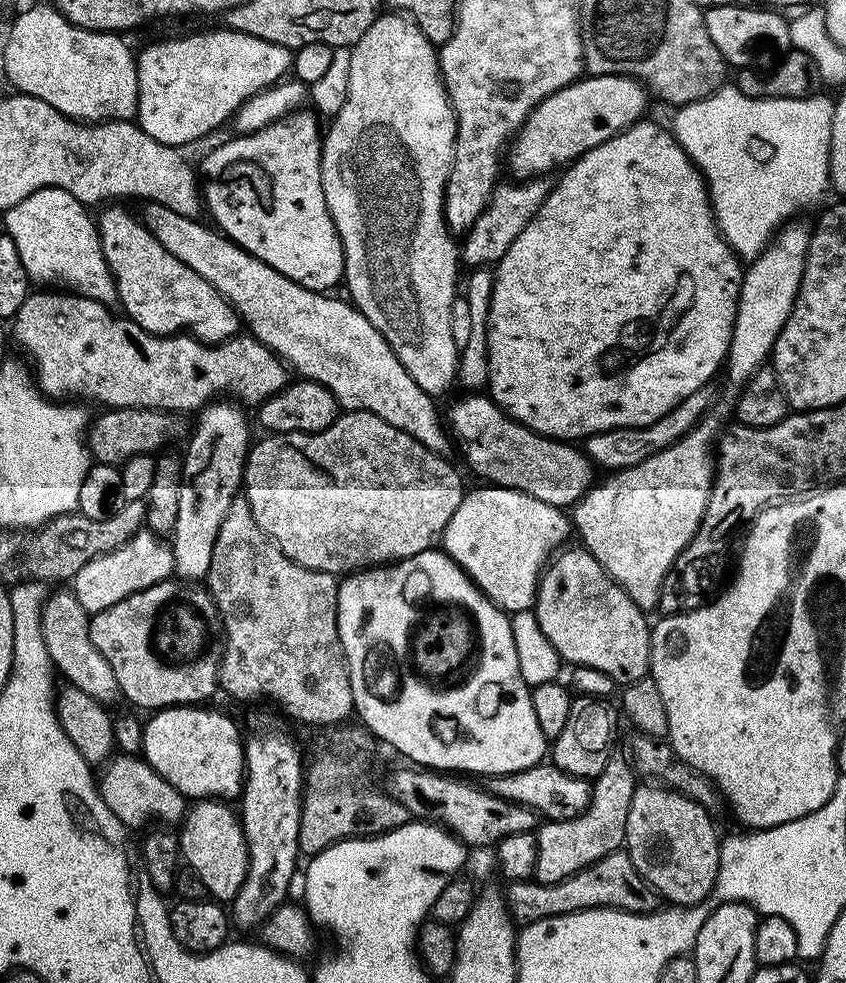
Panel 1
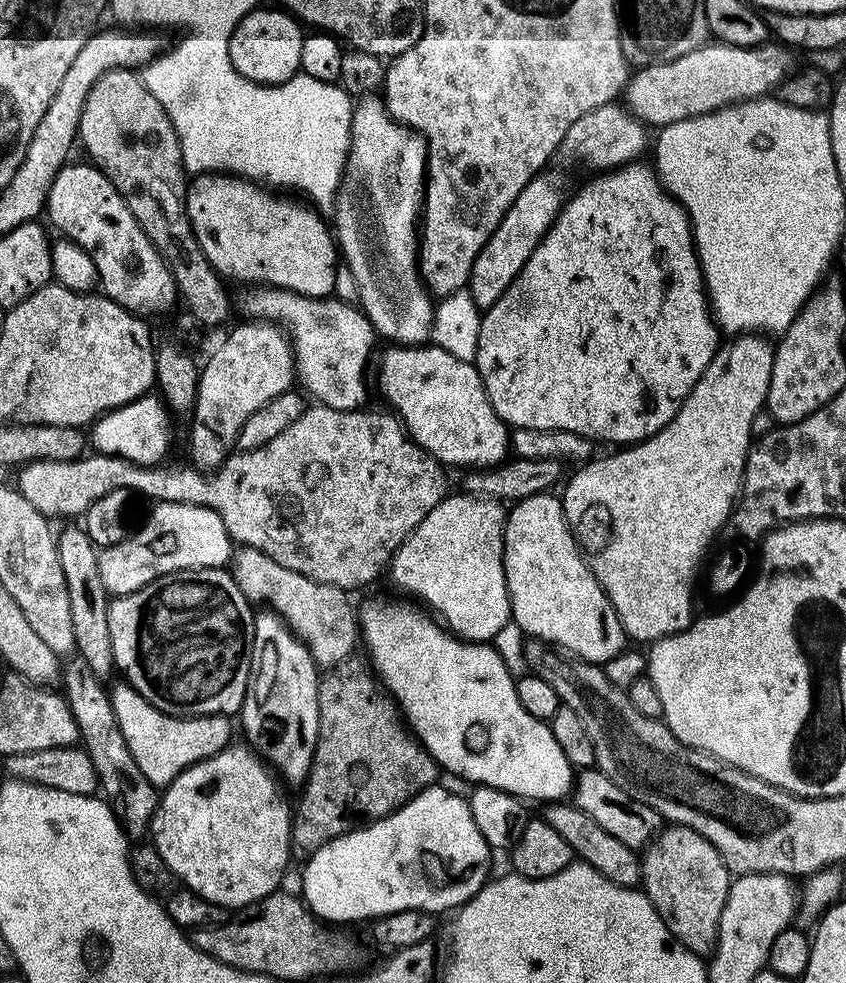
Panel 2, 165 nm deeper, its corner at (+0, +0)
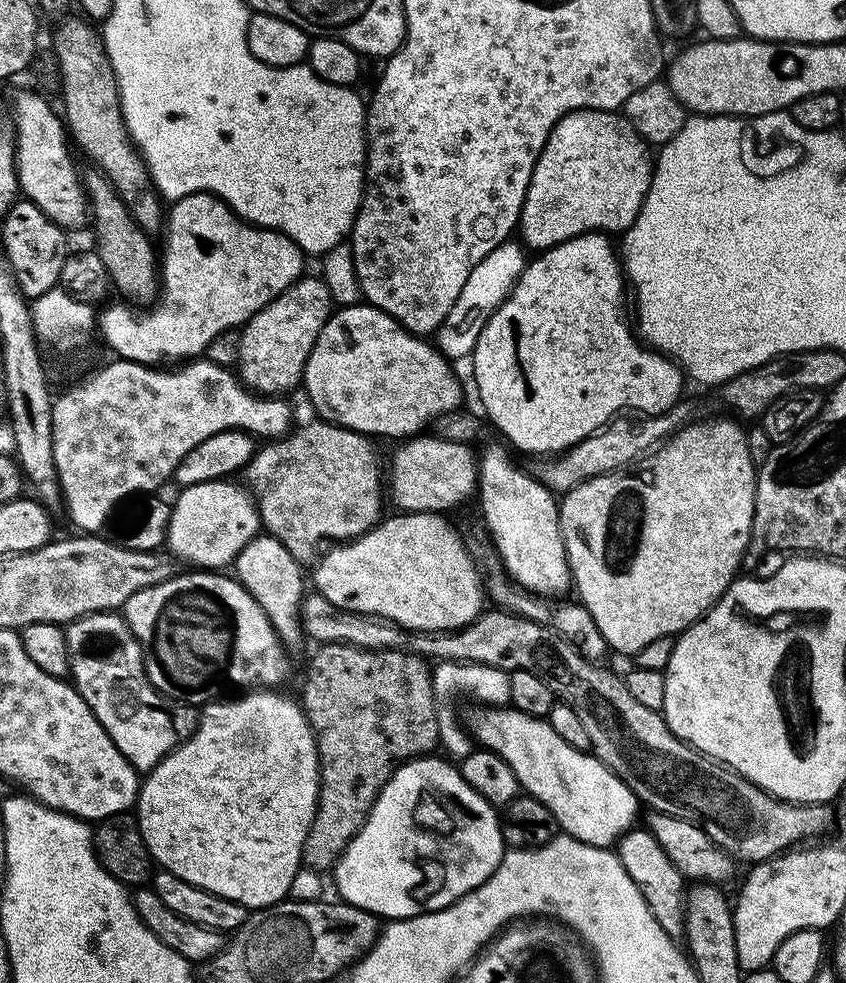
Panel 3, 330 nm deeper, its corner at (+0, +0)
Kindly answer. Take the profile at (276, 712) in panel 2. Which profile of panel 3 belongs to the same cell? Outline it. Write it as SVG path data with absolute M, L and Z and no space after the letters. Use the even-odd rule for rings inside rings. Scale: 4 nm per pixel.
M258 534L236 556L235 568L234 576L239 587L245 588L258 602L258 606L262 606L266 618L280 635L281 644L291 646L302 640L300 605L306 595L306 589L304 589L306 576L300 573L301 561L295 560L290 550L286 550L286 546L278 542L278 538Z

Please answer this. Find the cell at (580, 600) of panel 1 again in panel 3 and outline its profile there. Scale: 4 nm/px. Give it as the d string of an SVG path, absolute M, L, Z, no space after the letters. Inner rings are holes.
M503 443L492 444L482 452L482 471L478 501L480 512L484 515L484 524L492 535L492 544L496 547L499 563L507 572L512 583L525 588L537 598L560 598L564 591L573 587L572 572L568 569L566 546L562 542L560 529L560 505L557 493L551 492L546 485L540 483L535 475L523 472L514 461L508 457L509 449Z

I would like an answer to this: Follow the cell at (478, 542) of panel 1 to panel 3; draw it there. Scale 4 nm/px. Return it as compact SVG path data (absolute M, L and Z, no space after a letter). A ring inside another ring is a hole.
M406 512L395 514L389 518L381 519L380 523L372 528L371 531L357 536L354 540L337 543L324 557L319 557L320 565L316 568L316 573L310 576L310 580L316 583L315 591L319 595L330 598L334 606L345 608L347 612L360 612L363 616L379 618L389 624L394 624L398 628L403 628L413 634L435 634L438 632L459 632L467 624L472 624L479 619L486 608L486 584L482 579L482 572L476 569L476 564L472 561L472 556L468 553L468 548L464 545L464 540L460 537L460 532L452 524L447 524L443 515L435 512Z

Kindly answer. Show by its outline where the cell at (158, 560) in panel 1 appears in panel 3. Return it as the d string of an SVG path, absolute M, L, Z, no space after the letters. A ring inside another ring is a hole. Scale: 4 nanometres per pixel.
M231 479L211 480L195 484L189 488L180 488L180 497L172 504L172 517L168 523L166 548L177 561L185 560L200 570L224 570L235 561L236 556L261 531L260 511L256 508L255 499L243 487L232 484Z

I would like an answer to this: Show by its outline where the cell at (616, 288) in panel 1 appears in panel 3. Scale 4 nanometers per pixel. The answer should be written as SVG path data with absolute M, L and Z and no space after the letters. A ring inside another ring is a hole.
M603 231L582 233L582 235L563 241L560 245L555 245L547 251L541 251L535 257L537 260L529 259L525 263L524 271L516 279L516 285L512 287L511 294L502 302L500 309L486 322L476 343L476 349L470 357L472 372L476 375L476 392L480 395L480 404L484 407L485 414L492 419L493 426L505 436L503 439L513 449L516 447L520 452L529 452L530 455L536 456L535 458L548 458L553 454L573 448L578 442L591 436L593 432L601 431L609 421L616 418L611 418L611 416L616 416L619 412L626 411L627 408L633 408L634 411L640 412L636 414L644 416L660 416L675 404L681 403L683 397L680 395L684 392L686 376L680 365L641 343L630 320L630 325L628 325L628 320L624 317L626 277L621 257L618 255L617 249L616 252L612 249L612 244L607 239L611 240Z

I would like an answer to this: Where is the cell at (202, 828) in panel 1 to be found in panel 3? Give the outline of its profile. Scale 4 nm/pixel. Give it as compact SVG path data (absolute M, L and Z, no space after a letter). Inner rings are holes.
M252 690L235 698L221 698L207 705L199 717L191 738L179 744L168 757L158 762L158 766L143 777L140 794L134 805L134 815L142 830L142 838L146 842L148 853L163 871L178 874L178 878L210 894L218 894L230 902L238 902L249 910L268 908L288 896L290 882L302 866L302 846L314 822L316 803L320 797L320 755L316 749L316 733L308 725L303 707L297 701L295 704L294 701L287 700L276 692L279 691Z

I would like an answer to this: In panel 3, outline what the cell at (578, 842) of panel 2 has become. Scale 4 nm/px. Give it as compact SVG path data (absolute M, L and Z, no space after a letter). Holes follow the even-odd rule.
M644 826L633 827L631 832L620 837L614 852L626 874L630 874L638 895L648 904L652 919L658 922L658 926L662 926L662 930L666 930L668 936L683 937L686 881L678 866L674 866L670 858L666 858L666 852L662 850L652 832Z

